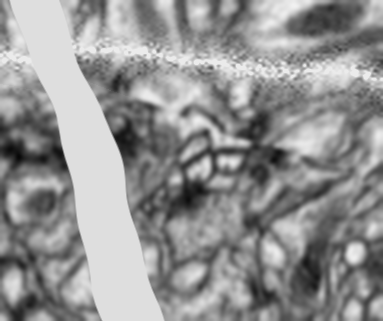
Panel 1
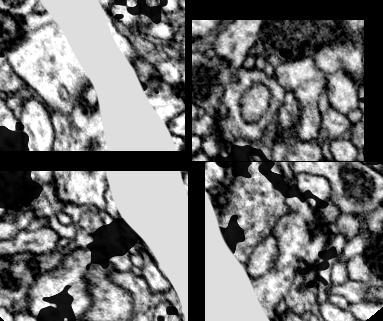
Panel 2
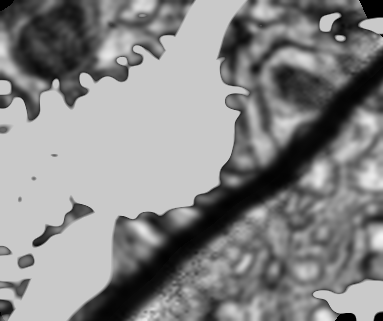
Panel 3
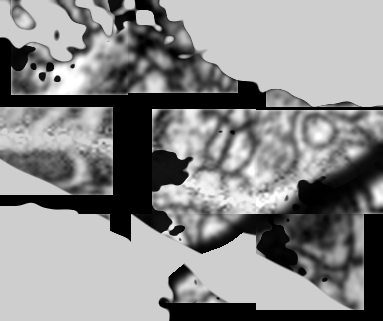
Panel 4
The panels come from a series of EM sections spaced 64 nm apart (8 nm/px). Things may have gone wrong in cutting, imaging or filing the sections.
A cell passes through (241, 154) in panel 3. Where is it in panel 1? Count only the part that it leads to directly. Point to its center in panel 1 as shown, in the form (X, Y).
(382, 134)

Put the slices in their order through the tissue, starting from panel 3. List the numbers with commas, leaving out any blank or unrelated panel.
3, 2, 1, 4

